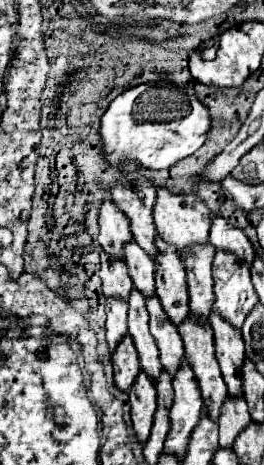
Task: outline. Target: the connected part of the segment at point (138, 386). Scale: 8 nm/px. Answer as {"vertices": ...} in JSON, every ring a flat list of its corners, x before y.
{"vertices":[[139,372,139,376,135,378,127,394,129,394,129,404,131,404,131,420,133,420,135,434,141,442,145,442,149,438,153,414,157,408,155,382,145,372]]}

